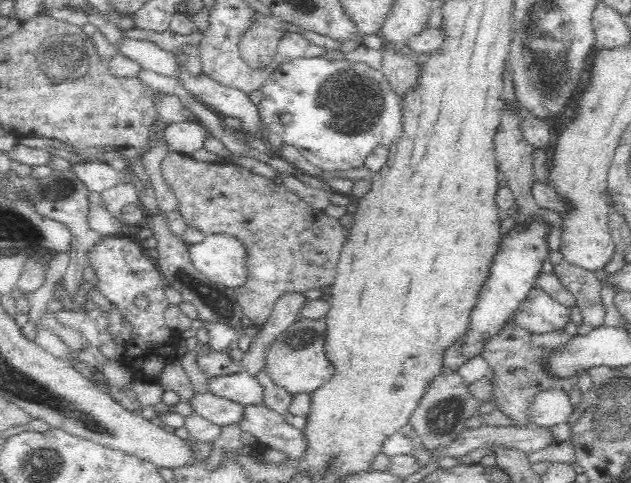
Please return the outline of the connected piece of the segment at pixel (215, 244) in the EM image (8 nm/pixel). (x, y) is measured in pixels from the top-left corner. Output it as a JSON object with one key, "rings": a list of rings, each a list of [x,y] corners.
{"rings":[[[229,233],[206,234],[205,241],[189,245],[190,260],[210,281],[235,291],[250,279],[246,242]]]}

